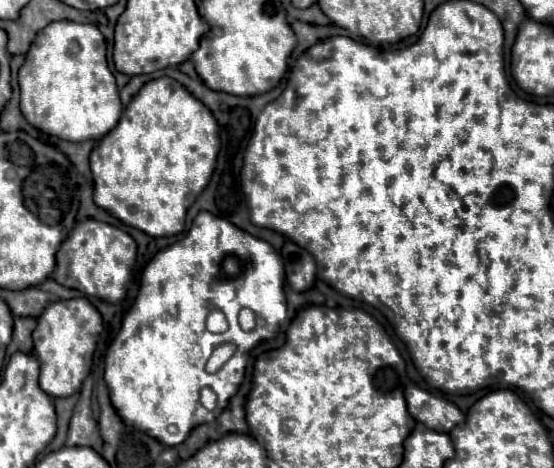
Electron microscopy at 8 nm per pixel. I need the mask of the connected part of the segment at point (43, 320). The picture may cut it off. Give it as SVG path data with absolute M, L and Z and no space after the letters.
M86 297L56 301L44 309L44 313L38 317L38 327L34 329L32 337L34 355L40 359L40 387L48 395L70 397L80 391L82 381L92 367L98 331L102 331L102 317Z

